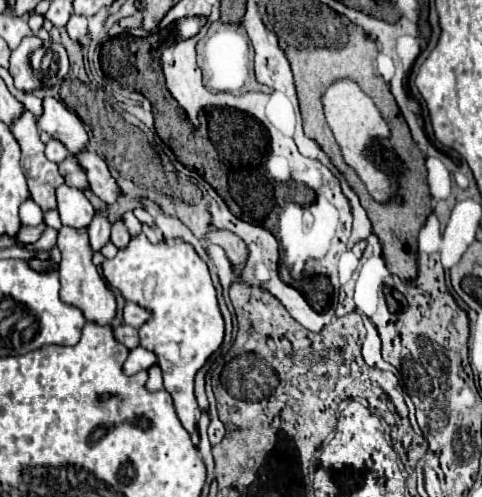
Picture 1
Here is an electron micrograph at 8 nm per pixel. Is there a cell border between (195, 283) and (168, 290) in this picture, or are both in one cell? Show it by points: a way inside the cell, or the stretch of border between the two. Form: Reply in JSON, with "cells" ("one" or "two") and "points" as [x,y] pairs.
{"cells":"one","points":[[177,280]]}

